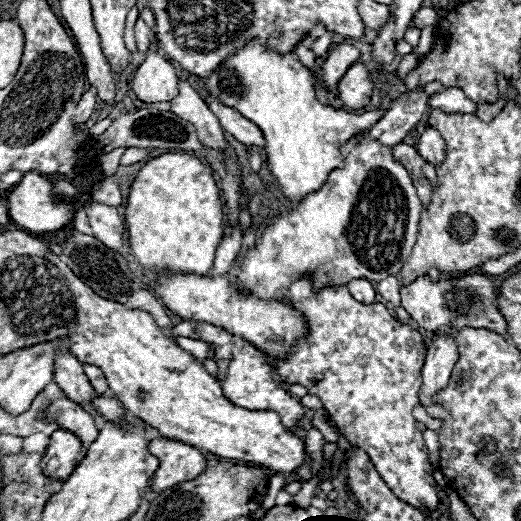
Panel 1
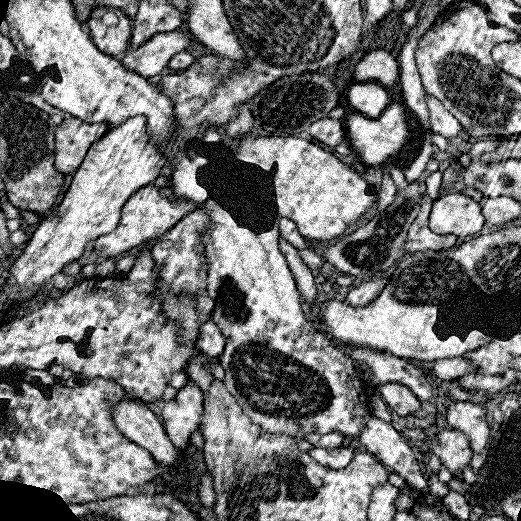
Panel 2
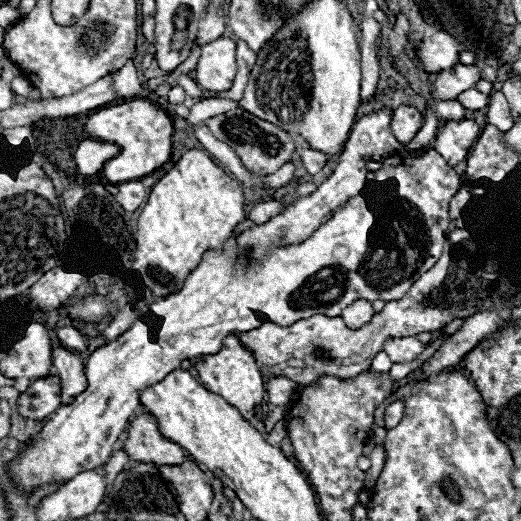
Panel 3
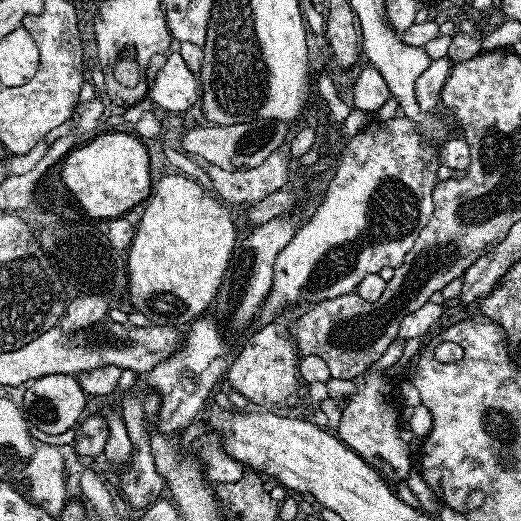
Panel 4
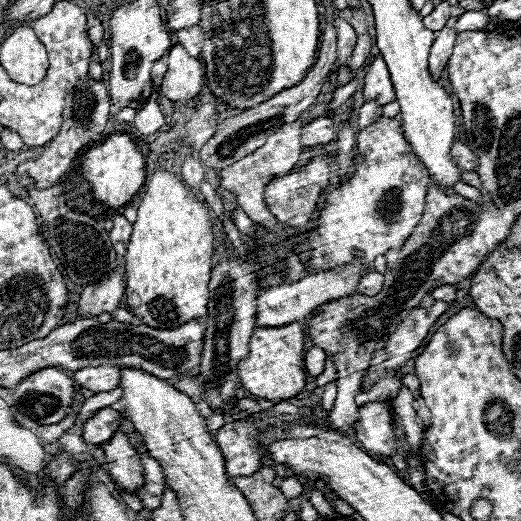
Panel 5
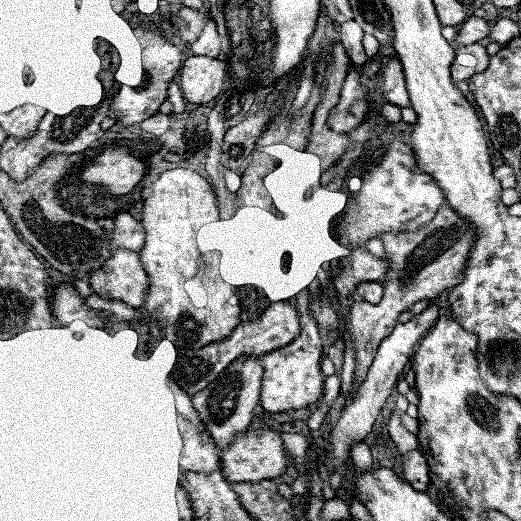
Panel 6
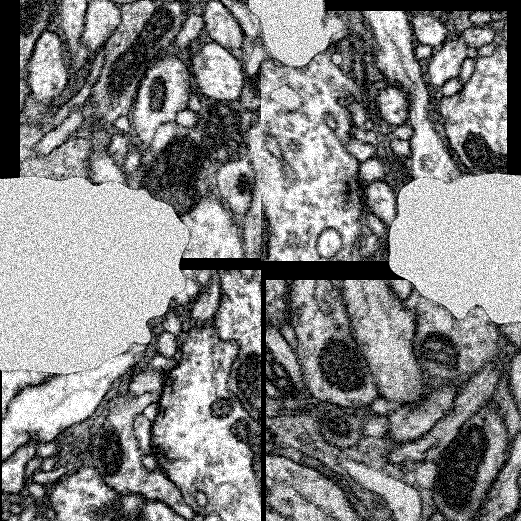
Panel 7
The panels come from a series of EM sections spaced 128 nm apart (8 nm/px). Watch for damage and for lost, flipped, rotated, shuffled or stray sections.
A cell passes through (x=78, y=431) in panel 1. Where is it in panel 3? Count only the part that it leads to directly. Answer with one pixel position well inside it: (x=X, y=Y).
(x=26, y=352)

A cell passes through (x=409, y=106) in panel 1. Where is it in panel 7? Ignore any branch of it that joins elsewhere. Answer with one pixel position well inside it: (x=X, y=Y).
(x=446, y=66)

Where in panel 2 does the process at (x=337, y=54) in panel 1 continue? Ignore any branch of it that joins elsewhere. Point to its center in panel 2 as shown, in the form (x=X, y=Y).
(x=384, y=367)

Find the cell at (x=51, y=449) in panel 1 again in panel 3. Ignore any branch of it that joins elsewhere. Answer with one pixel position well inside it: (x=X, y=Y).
(x=43, y=398)

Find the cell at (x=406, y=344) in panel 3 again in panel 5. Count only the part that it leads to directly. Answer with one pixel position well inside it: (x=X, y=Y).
(x=405, y=341)

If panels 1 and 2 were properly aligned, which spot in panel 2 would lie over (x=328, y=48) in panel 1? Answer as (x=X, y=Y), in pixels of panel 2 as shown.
(x=437, y=379)

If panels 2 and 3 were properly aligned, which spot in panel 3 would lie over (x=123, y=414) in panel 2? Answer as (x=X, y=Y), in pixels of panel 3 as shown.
(x=409, y=400)

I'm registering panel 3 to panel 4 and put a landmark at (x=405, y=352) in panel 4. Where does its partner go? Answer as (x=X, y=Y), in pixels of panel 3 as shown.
(x=377, y=385)

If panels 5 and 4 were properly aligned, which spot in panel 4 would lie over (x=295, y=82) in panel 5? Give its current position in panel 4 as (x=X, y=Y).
(x=287, y=89)

